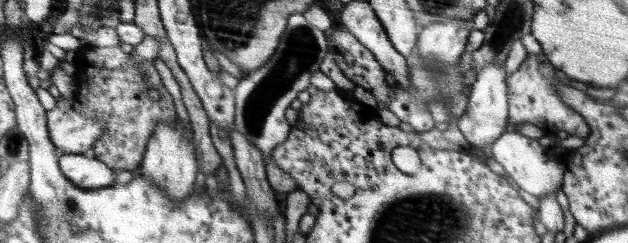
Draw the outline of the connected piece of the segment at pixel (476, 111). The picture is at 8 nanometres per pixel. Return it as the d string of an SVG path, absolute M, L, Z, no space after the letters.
M492 62L484 66L470 86L471 94L467 110L457 120L458 130L463 134L467 143L473 147L483 148L485 144L495 143L497 138L505 133L508 122L508 93L505 79L504 64Z

